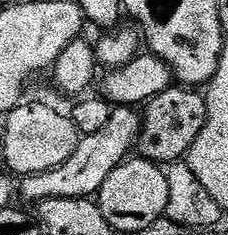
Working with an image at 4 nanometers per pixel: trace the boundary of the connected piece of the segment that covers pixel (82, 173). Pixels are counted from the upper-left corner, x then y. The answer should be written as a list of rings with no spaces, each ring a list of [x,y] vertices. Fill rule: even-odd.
[[[114,106],[111,121],[107,121],[99,133],[81,135],[75,153],[71,153],[63,165],[55,165],[55,169],[47,169],[43,173],[24,176],[19,183],[20,198],[30,199],[33,205],[51,197],[93,199],[103,181],[107,181],[107,177],[111,177],[117,166],[126,162],[136,148],[137,138],[141,135],[141,116],[142,112],[137,107]]]

